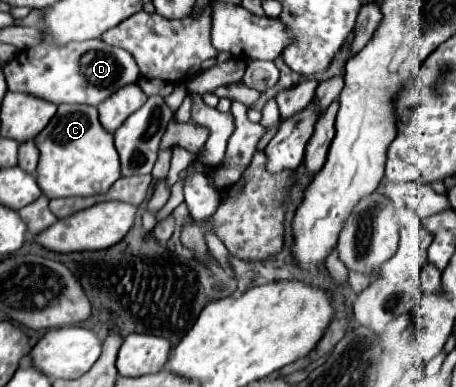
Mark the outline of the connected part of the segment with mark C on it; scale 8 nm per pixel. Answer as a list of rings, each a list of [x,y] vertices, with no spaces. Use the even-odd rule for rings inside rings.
[[[58,105],[56,115],[50,119],[44,131],[40,131],[34,143],[40,151],[38,183],[48,199],[104,193],[122,177],[114,135],[100,125],[96,107]]]

